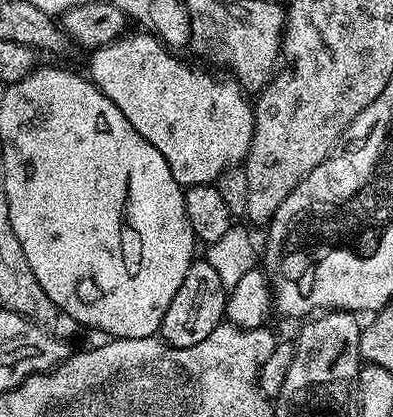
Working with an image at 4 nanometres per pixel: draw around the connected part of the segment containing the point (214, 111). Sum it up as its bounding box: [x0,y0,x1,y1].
[88,32,254,188]

